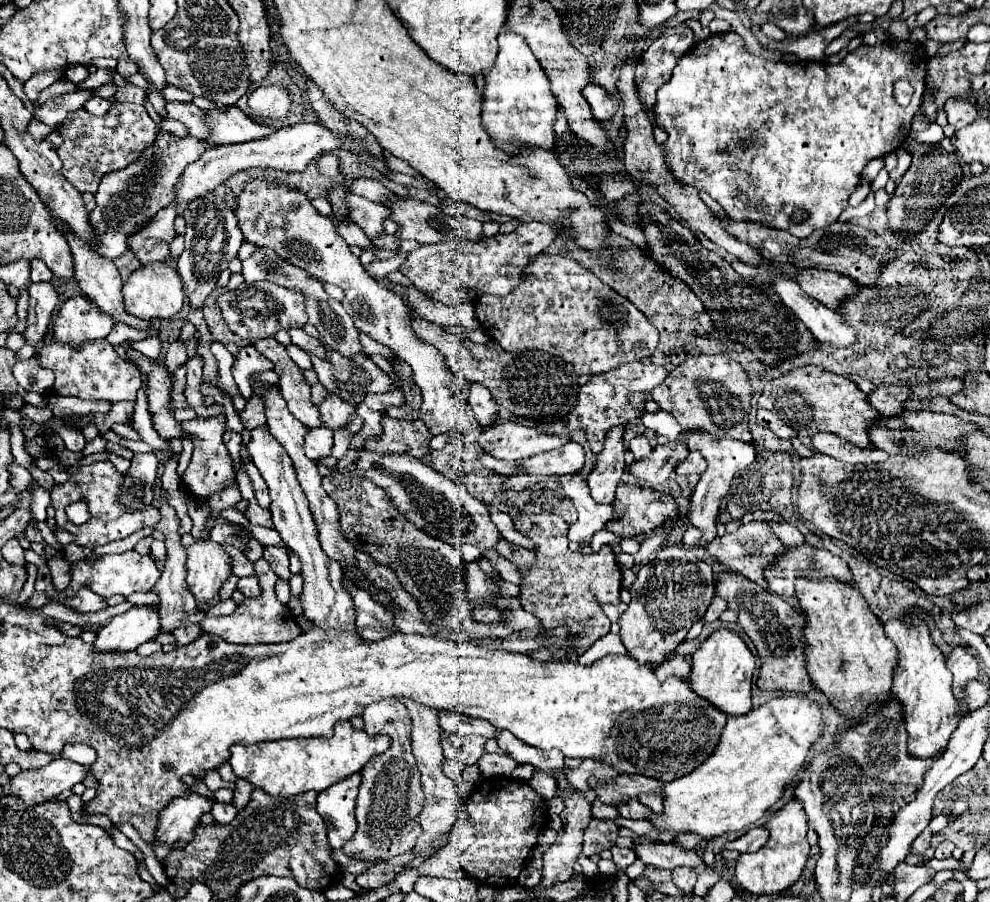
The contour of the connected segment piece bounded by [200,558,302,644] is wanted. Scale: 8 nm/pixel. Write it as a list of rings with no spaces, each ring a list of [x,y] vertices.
[[[264,558],[256,560],[254,568],[256,568],[256,576],[258,576],[262,592],[254,598],[244,598],[242,604],[236,608],[236,612],[232,612],[230,616],[216,616],[216,618],[206,616],[200,622],[202,630],[208,634],[216,634],[222,640],[232,642],[232,644],[278,644],[278,642],[294,640],[302,630],[300,630],[298,622],[294,620],[290,608],[284,606],[276,598],[276,592],[274,592],[274,584],[278,578],[276,572],[270,568],[270,564]]]

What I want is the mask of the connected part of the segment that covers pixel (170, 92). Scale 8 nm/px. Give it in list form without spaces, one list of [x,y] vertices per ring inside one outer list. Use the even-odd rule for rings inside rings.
[[[166,84],[166,86],[162,88],[162,96],[164,96],[166,100],[184,100],[184,102],[192,102],[192,98],[194,98],[190,92],[180,90],[180,88],[172,86],[172,84]]]

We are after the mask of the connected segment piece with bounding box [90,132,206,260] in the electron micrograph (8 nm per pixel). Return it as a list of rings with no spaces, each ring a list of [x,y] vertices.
[[[158,132],[152,146],[148,146],[130,166],[106,174],[102,178],[98,192],[94,194],[96,208],[90,212],[90,226],[94,226],[94,234],[98,234],[98,250],[96,254],[104,258],[120,258],[128,248],[126,242],[134,230],[152,222],[158,210],[166,208],[176,198],[176,184],[182,176],[184,168],[200,158],[206,150],[198,138],[192,136],[176,136],[172,132]]]

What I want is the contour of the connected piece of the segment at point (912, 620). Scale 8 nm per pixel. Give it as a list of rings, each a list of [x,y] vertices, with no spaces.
[[[906,612],[896,618],[890,618],[884,624],[886,636],[898,648],[898,666],[894,668],[894,682],[892,690],[898,700],[904,704],[904,718],[908,730],[908,750],[914,756],[928,758],[938,750],[946,750],[946,742],[950,734],[958,728],[958,704],[952,696],[952,674],[946,668],[946,660],[938,646],[932,642],[930,636],[930,622],[926,616],[932,618],[930,612]]]

